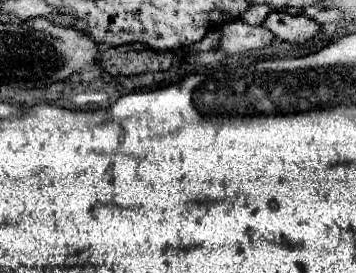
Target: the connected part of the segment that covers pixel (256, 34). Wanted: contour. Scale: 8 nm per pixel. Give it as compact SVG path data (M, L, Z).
M241 20L221 24L219 32L221 32L221 38L215 50L223 52L225 56L259 50L273 42L273 34L269 30L265 30L263 26L249 26Z

